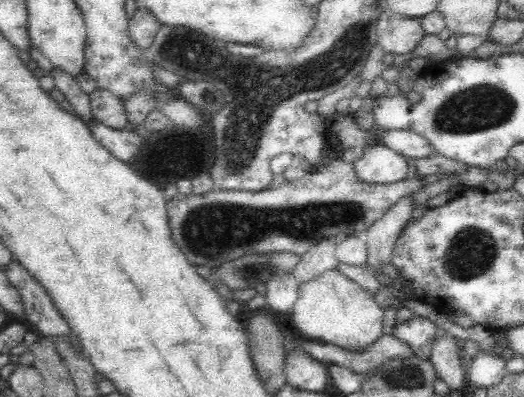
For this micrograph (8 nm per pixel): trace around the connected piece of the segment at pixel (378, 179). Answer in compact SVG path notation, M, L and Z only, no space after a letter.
M384 144L365 147L353 166L356 176L366 183L395 184L410 173L406 156L392 151Z

